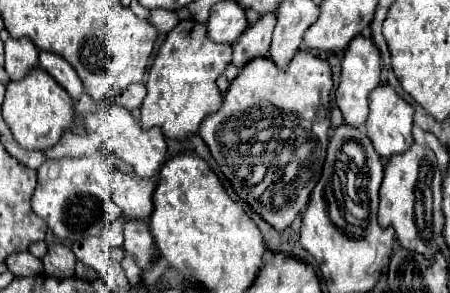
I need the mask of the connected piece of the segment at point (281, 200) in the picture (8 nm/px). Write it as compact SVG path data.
M308 50L296 52L288 70L278 68L268 58L256 58L240 68L240 74L230 82L220 112L208 116L200 126L202 140L208 144L234 192L278 232L290 228L296 216L306 210L310 192L320 178L330 142L330 92L332 72L328 62Z

